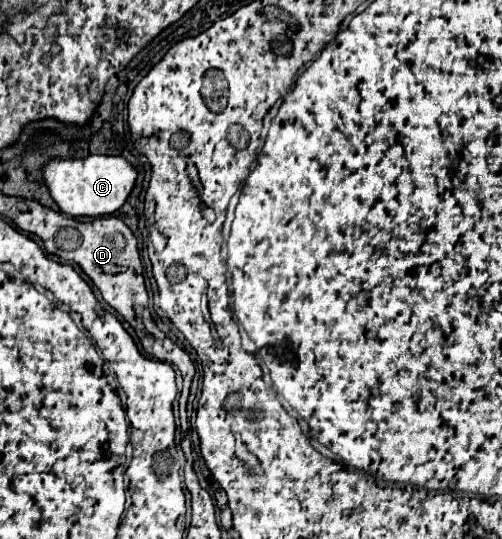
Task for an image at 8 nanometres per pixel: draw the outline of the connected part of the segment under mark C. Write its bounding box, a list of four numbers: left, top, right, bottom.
[44,155,138,217]

